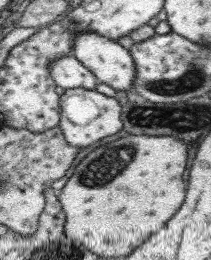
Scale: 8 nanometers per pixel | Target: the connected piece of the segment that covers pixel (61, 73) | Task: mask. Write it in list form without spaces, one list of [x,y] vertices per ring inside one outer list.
[[[66,54],[58,60],[52,60],[48,64],[50,78],[58,88],[70,90],[72,88],[84,88],[84,90],[95,90],[98,83],[96,77],[82,66],[74,55]]]

